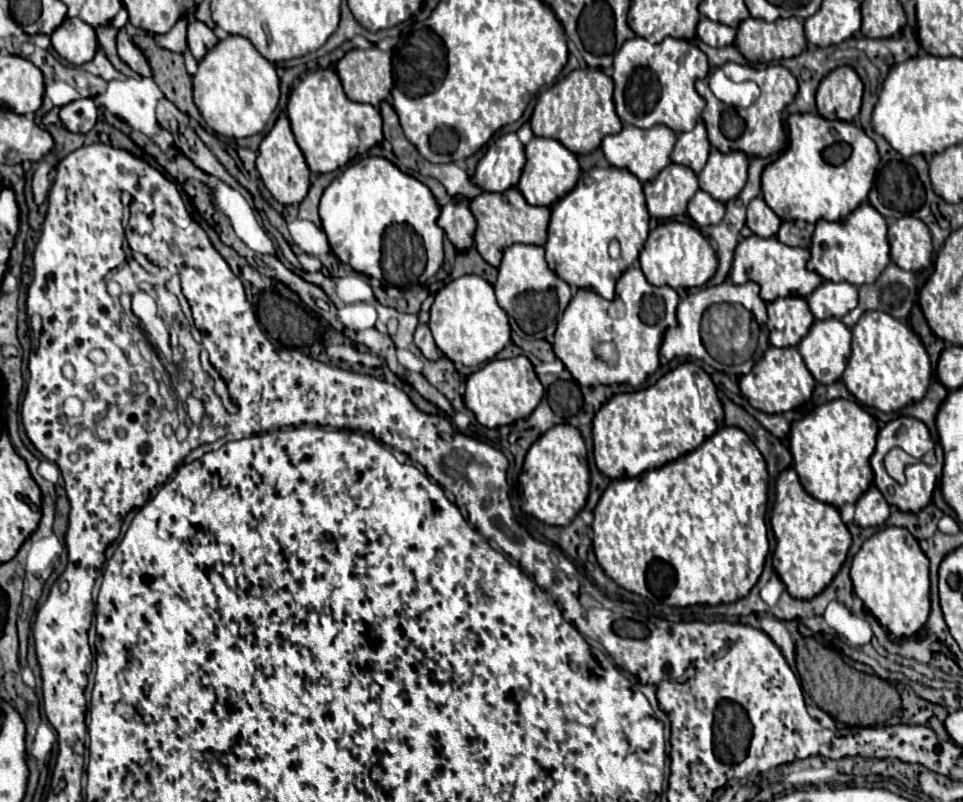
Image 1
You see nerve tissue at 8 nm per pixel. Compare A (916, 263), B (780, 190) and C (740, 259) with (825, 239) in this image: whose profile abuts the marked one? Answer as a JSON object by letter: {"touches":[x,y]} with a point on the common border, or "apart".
{"A":{"touches":[888,242]},"B":{"touches":[844,216]},"C":{"touches":[812,270]}}

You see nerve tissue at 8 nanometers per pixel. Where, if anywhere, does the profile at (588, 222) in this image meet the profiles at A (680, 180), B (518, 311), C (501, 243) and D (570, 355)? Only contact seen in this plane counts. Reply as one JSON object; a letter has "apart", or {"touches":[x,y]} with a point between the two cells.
{"A":{"touches":[644,198]},"B":{"touches":[555,272]},"C":{"touches":[547,227]},"D":{"touches":[593,292]}}

